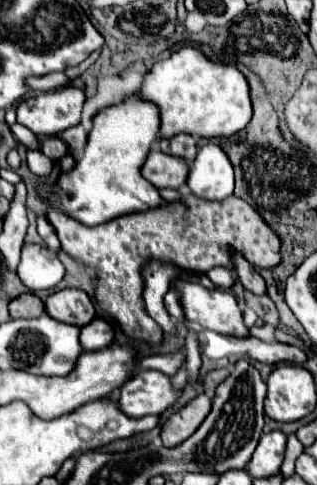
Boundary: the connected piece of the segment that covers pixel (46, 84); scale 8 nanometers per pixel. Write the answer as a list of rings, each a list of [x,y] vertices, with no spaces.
[[[53,72],[47,74],[43,78],[29,78],[27,84],[31,86],[31,90],[39,90],[39,92],[47,92],[47,90],[57,90],[69,84],[69,78],[63,72]]]

